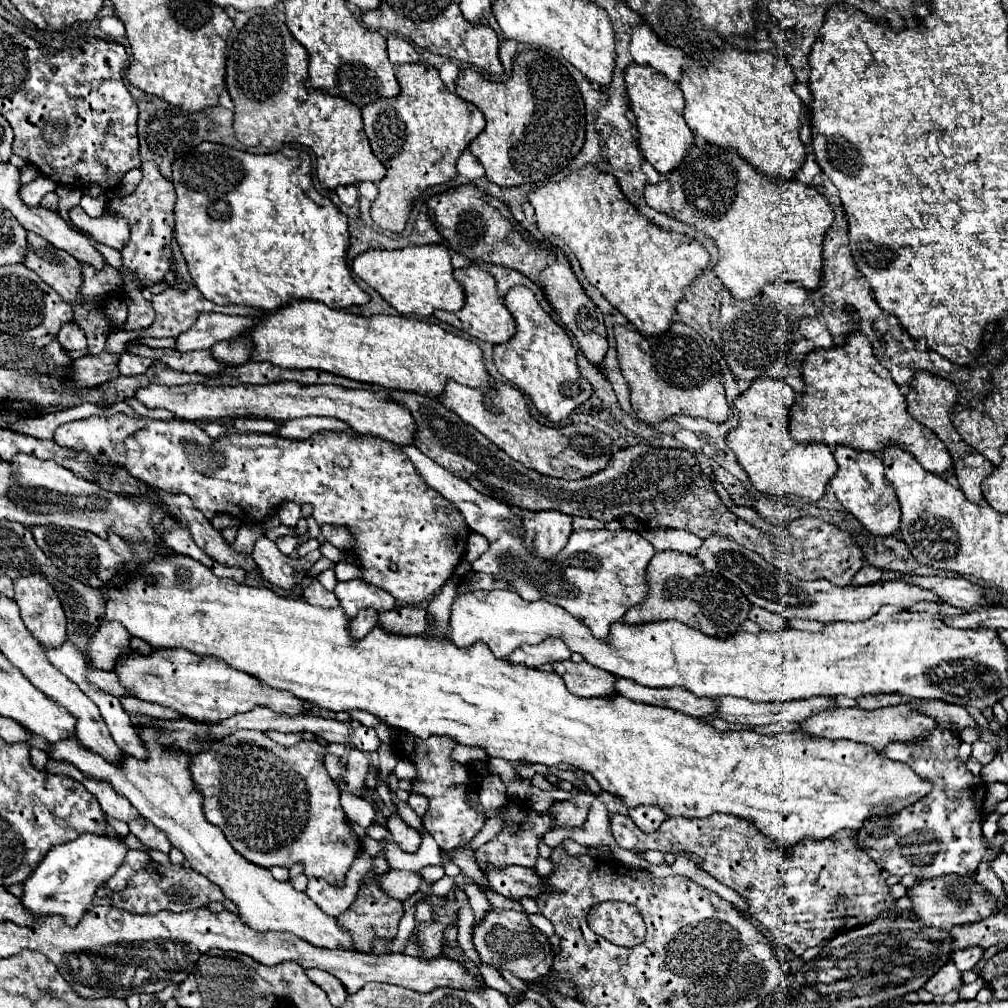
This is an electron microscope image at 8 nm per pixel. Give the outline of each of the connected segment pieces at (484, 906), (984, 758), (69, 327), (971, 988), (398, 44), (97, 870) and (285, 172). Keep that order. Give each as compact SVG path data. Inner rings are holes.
M465 884L463 890L465 890L467 896L469 896L471 908L473 908L473 912L475 912L475 920L481 920L481 918L485 916L485 912L491 908L491 904L487 902L485 894L483 894L477 886L473 886L473 884Z
M973 742L971 744L971 748L973 748L973 752L971 752L971 758L973 760L977 760L979 764L987 764L989 760L993 760L993 752L995 752L995 748L991 746L991 744L985 744L985 742Z
M73 322L65 324L65 328L61 328L61 332L57 334L57 340L61 342L61 346L65 350L83 350L83 348L87 348L85 334Z
M977 978L973 984L965 984L965 986L961 988L961 992L959 992L959 998L963 998L963 1000L975 998L977 992L979 992L983 986L985 986L985 980L981 980L981 978Z
M391 36L387 40L387 52L389 52L389 60L397 66L397 64L421 64L421 56L415 52L415 48L401 38Z
M81 834L71 842L53 846L41 860L41 864L35 868L33 876L29 876L29 880L25 882L21 902L33 914L61 914L67 924L77 924L87 912L95 890L117 872L127 852L129 846L119 834Z
M201 142L189 156L179 158L173 162L173 184L177 190L177 204L175 204L175 238L177 244L185 256L187 268L191 272L191 278L197 286L197 290L215 304L245 304L261 310L275 310L281 304L289 302L291 298L301 300L319 300L329 308L347 308L347 306L359 306L369 302L369 294L363 292L357 282L353 280L347 264L345 264L345 252L349 246L349 232L347 232L347 216L339 212L339 208L329 200L323 198L321 206L313 202L306 192L313 187L312 161L307 152L299 152L295 148L283 148L273 154L249 154L239 152L235 148L227 148L223 144L213 142Z

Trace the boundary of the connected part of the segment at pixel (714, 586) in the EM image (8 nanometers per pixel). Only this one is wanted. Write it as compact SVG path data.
M675 550L657 552L649 566L647 566L647 598L629 608L623 622L627 624L647 624L647 622L661 622L661 620L677 620L683 622L707 636L713 638L727 638L741 630L741 624L747 620L751 610L749 600L743 592L717 572L709 572L701 568L701 564L689 556Z

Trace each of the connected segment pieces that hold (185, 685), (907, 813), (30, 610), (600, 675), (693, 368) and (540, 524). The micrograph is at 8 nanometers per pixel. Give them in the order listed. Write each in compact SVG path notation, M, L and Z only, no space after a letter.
M129 648L121 656L117 656L113 672L119 678L119 684L131 696L173 708L193 720L221 722L233 714L249 712L257 704L265 704L277 712L289 714L301 714L305 706L303 700L295 698L289 692L269 688L251 674L229 668L225 662L213 656L195 656L187 650L153 648L149 654L141 654L139 650Z
M933 728L923 740L919 742L891 742L887 744L879 754L889 758L889 760L897 760L903 764L909 764L909 768L919 774L923 780L931 782L933 790L917 800L915 804L899 810L897 814L891 816L883 816L883 818L867 818L863 828L857 830L855 840L859 844L859 848L863 848L873 862L887 870L893 876L905 876L905 874L913 874L915 878L937 878L937 876L945 876L945 874L963 874L963 876L973 876L977 866L983 862L985 858L985 840L981 834L981 806L983 806L983 798L985 798L985 784L979 782L979 778L975 778L965 764L961 764L957 760L957 748L959 748L961 740L955 740L955 734L951 730L943 730L943 728Z
M41 572L15 580L15 602L21 608L21 618L23 618L25 626L39 640L41 646L57 648L57 644L61 644L61 640L65 640L65 622L67 620L65 620L59 596Z
M561 660L553 662L553 668L557 674L565 678L567 688L577 696L593 698L593 696L609 696L615 692L613 688L615 676L597 666L591 666L589 662L575 664L571 660Z
M675 322L669 332L657 338L645 338L637 330L615 326L615 340L619 366L631 388L633 412L645 424L659 424L679 414L709 422L727 422L733 418L725 400L719 362L691 326Z
M553 510L525 516L523 520L525 548L537 558L543 560L553 558L565 548L571 534L571 522L573 518L569 514L553 512Z

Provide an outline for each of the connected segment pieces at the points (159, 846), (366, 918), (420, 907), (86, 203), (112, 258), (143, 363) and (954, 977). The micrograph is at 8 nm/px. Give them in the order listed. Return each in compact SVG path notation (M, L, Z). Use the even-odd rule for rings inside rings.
M131 820L128 826L130 833L135 835L147 850L161 850L161 852L171 850L171 842L167 840L167 836L159 828L155 828L151 822Z
M367 880L363 884L363 888L359 890L359 894L357 894L355 902L351 904L351 908L345 914L341 914L337 918L337 922L351 932L353 944L355 944L357 950L371 952L371 940L373 938L377 938L377 936L379 938L387 938L387 940L395 938L401 918L403 918L403 904L401 904L401 900L389 898L373 880Z
M419 900L415 904L415 924L417 926L425 924L425 922L431 922L433 914L435 914L435 910L433 910L433 904L429 900Z
M83 196L83 198L81 198L81 208L83 208L89 216L101 216L101 212L103 212L103 208L105 208L105 198Z
M85 234L87 238L89 238L89 242L105 256L105 260L111 264L111 266L115 266L115 268L119 268L121 266L121 254L117 252L117 250L113 250L113 248L109 248L109 246L105 246L105 244L99 244L93 236L89 236L89 234Z
M125 352L119 362L117 368L121 374L141 374L145 372L145 368L149 368L151 360L149 358L141 358L141 356L133 356L131 352Z
M947 962L945 966L941 966L927 982L925 982L925 990L927 992L931 992L931 994L947 994L947 992L951 992L951 990L959 990L963 986L963 980L961 980L961 974L959 974L959 970L955 968L955 964L953 962Z

